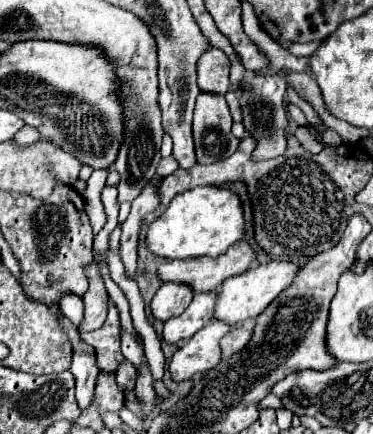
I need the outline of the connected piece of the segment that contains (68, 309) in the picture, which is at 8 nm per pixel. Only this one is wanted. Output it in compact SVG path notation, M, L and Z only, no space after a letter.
M64 295L62 305L60 305L60 311L64 315L68 315L68 317L78 317L78 319L70 319L70 323L74 325L74 329L78 329L80 323L82 323L82 317L84 317L82 297L78 297L78 295Z

